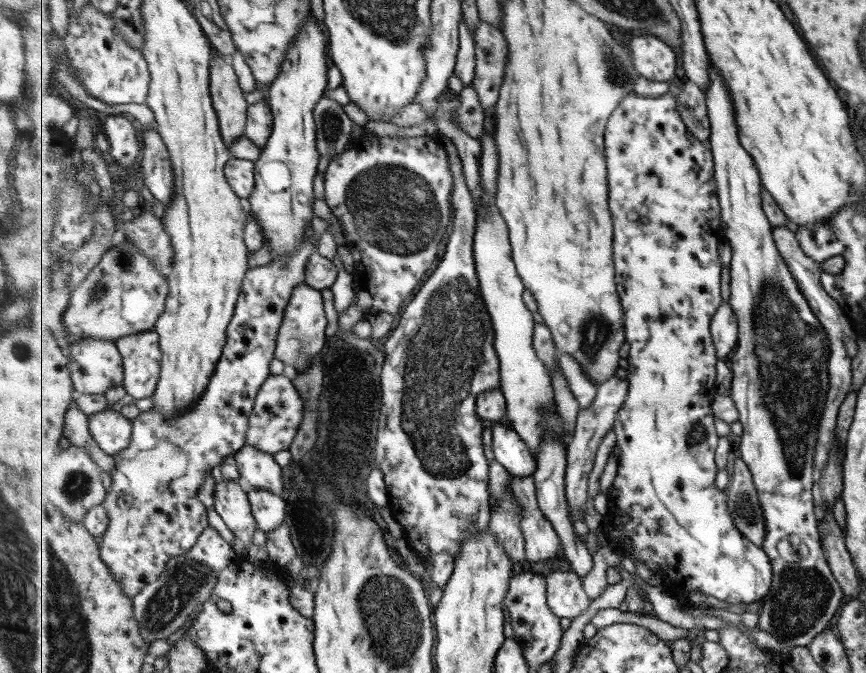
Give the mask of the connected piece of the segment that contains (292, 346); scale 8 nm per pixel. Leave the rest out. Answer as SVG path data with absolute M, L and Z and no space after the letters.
M303 282L293 290L289 305L285 309L283 325L277 338L275 358L283 362L287 371L306 372L312 364L312 358L317 357L327 344L325 332L327 332L327 314L323 306L323 294Z

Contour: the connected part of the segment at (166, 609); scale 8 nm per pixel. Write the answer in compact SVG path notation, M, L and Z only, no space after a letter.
M207 527L193 549L171 559L159 581L146 585L142 592L134 597L135 618L138 619L142 637L151 643L161 638L169 638L171 634L181 630L187 624L189 616L196 613L195 606L201 606L214 594L219 582L219 573L231 566L237 557L234 546L227 542L216 528Z

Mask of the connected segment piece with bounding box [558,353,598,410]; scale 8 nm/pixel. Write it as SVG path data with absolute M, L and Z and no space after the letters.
M559 353L558 361L561 370L569 379L570 389L579 400L582 410L590 407L598 393L598 384L593 382L585 373L581 364L569 354Z

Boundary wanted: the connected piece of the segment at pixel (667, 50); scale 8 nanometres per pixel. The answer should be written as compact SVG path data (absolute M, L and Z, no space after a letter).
M655 35L633 37L630 49L640 76L667 83L677 76L677 54L662 38Z

